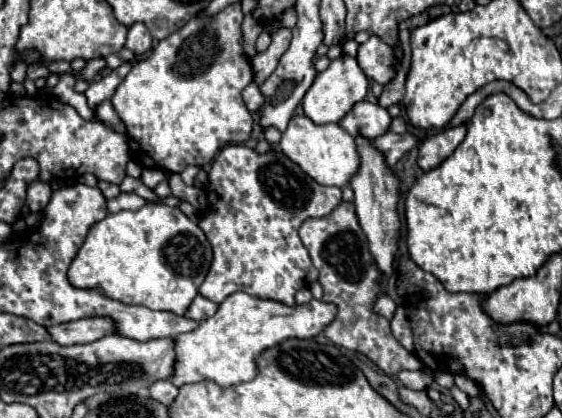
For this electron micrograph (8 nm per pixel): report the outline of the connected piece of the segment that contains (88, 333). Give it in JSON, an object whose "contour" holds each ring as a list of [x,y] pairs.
{"contour":[[[85,317],[71,323],[49,327],[51,339],[59,345],[75,345],[75,343],[93,343],[109,333],[115,333],[115,321],[111,317]]]}

